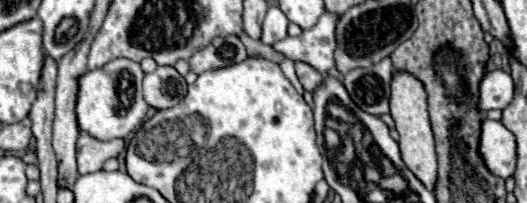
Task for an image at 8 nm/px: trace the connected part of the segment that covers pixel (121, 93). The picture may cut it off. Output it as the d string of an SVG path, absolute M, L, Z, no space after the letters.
M117 58L105 64L105 68L87 72L79 80L79 98L77 98L79 128L99 140L125 138L127 134L135 132L145 120L147 111L154 111L143 100L141 80L143 80L141 66L127 58Z

